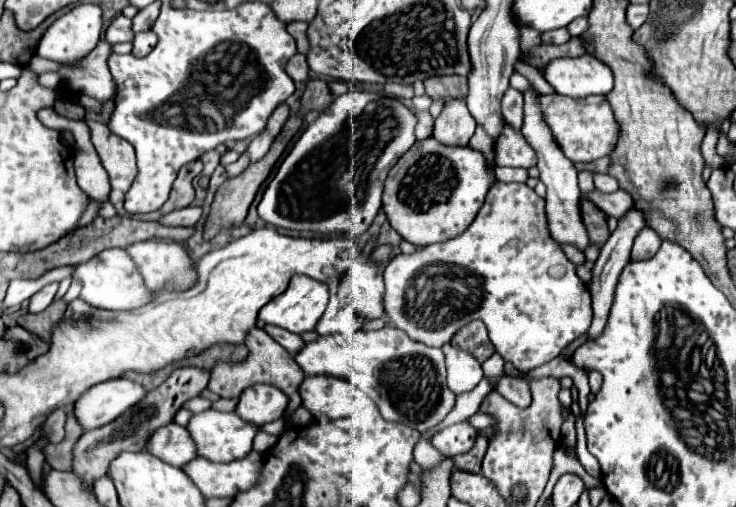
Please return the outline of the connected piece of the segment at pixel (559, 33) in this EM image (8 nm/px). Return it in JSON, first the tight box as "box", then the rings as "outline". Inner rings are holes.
{"box":[542,29,570,45],"outline":[[[556,29],[556,31],[550,31],[550,33],[542,33],[542,43],[546,45],[562,45],[570,39],[568,31],[566,29]]]}

